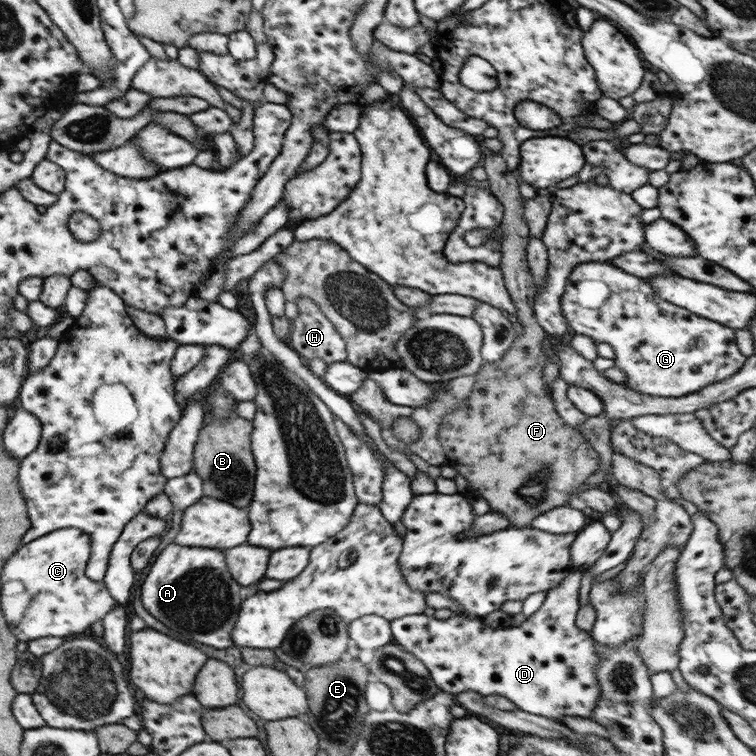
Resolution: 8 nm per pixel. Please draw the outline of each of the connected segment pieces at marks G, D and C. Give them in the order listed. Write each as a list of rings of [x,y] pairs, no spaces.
[[[588,262],[574,268],[566,281],[560,310],[576,334],[589,336],[596,342],[605,342],[614,349],[615,367],[625,374],[625,388],[642,395],[680,398],[700,392],[710,384],[728,380],[729,376],[741,369],[747,359],[737,347],[734,329],[662,300],[656,296],[646,279],[626,274],[608,262]]]
[[[573,570],[564,580],[562,580],[560,584],[558,584],[558,586],[555,586],[544,593],[543,603],[534,614],[527,617],[524,624],[497,629],[486,626],[486,624],[482,623],[480,618],[472,619],[462,614],[457,614],[456,616],[448,619],[436,619],[435,617],[430,617],[422,613],[403,616],[402,618],[390,621],[393,640],[426,665],[426,668],[429,670],[431,677],[434,679],[434,682],[437,684],[440,691],[449,692],[454,695],[459,692],[474,691],[480,693],[483,697],[499,694],[500,696],[505,696],[508,700],[510,700],[510,702],[513,702],[518,709],[523,710],[524,712],[537,714],[538,716],[545,716],[558,721],[559,723],[562,723],[561,718],[563,716],[581,716],[582,718],[589,718],[593,720],[593,718],[591,718],[591,712],[594,710],[598,697],[601,695],[601,688],[599,687],[595,675],[595,668],[599,663],[600,656],[595,651],[595,641],[590,636],[590,633],[588,631],[578,629],[575,623],[576,614],[578,614],[578,610],[580,610],[581,606],[578,594],[580,594],[580,580],[582,575],[583,570]]]
[[[62,528],[26,544],[26,548],[22,548],[22,552],[6,564],[6,576],[2,576],[2,608],[6,608],[6,616],[10,616],[14,632],[18,632],[18,640],[82,634],[118,605],[103,581],[94,581],[87,576],[86,568],[91,555],[92,537],[89,534],[78,528]]]

